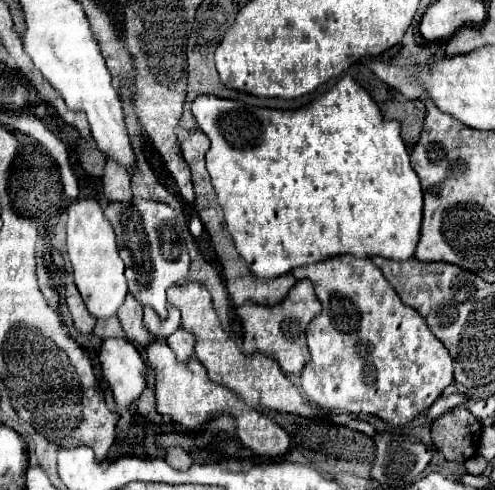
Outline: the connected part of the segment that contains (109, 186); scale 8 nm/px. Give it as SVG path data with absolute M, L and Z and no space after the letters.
M107 160L105 174L103 174L103 188L109 202L121 202L129 204L133 200L131 194L131 176L125 168L119 164L113 164L113 160Z

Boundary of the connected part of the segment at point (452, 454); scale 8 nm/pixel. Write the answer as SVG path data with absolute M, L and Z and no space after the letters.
M453 408L441 414L431 424L431 438L439 454L449 462L467 462L473 454L467 454L467 440L471 438L471 426L475 416L467 408Z

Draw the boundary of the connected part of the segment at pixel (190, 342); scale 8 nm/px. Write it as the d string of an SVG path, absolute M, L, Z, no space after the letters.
M179 328L173 336L169 336L167 344L175 352L177 360L183 364L187 364L195 354L195 338L189 332L185 332L183 328Z

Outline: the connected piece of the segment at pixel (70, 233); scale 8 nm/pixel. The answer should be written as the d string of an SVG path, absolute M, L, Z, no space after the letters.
M75 200L67 208L67 256L73 266L75 286L91 316L111 318L127 296L127 282L123 276L123 260L119 256L111 224L105 220L101 206L95 200Z

